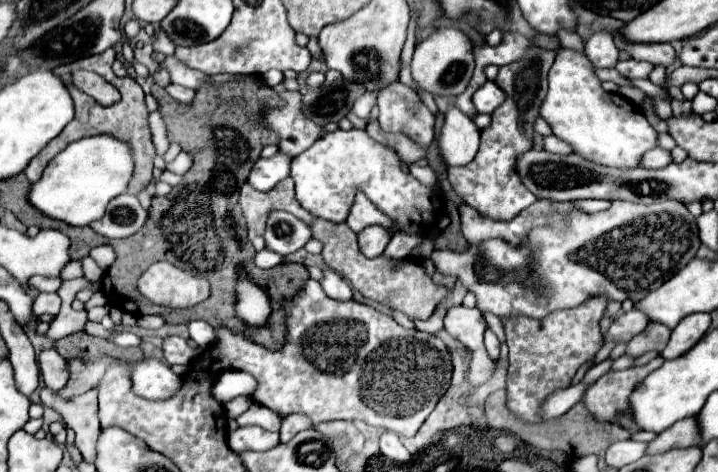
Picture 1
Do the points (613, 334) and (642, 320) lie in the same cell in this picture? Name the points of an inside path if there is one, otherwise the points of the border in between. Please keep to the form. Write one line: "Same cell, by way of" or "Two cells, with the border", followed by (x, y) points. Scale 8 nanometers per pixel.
Same cell, by way of (627, 328)

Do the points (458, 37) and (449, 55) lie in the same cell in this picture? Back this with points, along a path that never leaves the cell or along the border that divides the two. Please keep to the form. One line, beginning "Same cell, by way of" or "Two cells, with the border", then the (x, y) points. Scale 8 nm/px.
Same cell, by way of (451, 46)

